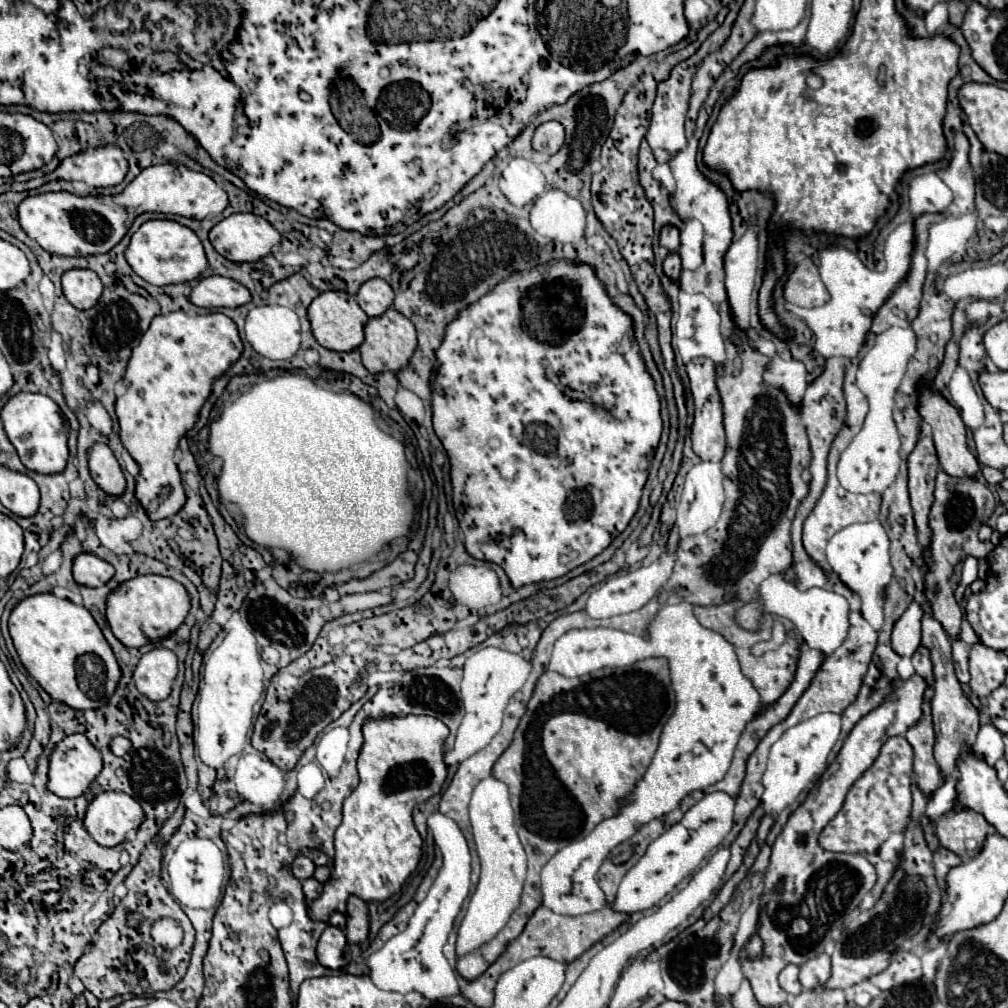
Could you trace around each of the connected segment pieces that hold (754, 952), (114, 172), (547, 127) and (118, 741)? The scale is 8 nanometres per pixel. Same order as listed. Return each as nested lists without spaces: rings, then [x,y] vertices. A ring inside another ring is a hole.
[[[758,930],[754,934],[750,934],[750,938],[746,940],[744,944],[744,950],[746,950],[746,958],[748,960],[758,960],[762,956],[762,948],[764,948],[764,942],[758,934]]]
[[[116,144],[86,148],[80,154],[68,156],[60,162],[60,166],[50,172],[50,180],[82,180],[88,186],[106,188],[120,184],[128,172],[128,162],[124,152]]]
[[[556,120],[540,124],[532,138],[532,148],[538,152],[546,152],[546,154],[558,152],[562,144],[564,144],[564,128]]]
[[[116,736],[116,738],[112,738],[112,742],[110,742],[110,750],[112,750],[112,754],[116,754],[116,756],[124,756],[128,750],[130,750],[130,740],[126,740],[124,736]]]

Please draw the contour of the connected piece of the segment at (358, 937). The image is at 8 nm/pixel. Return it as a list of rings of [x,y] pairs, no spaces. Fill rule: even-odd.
[[[350,896],[348,898],[348,926],[346,926],[346,938],[350,944],[358,944],[368,938],[368,906],[362,898]]]

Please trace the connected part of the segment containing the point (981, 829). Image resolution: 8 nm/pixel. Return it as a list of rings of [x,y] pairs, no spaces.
[[[960,808],[942,814],[934,822],[934,832],[942,848],[952,850],[954,854],[968,860],[974,858],[982,848],[988,834],[988,822],[982,814],[970,808]]]

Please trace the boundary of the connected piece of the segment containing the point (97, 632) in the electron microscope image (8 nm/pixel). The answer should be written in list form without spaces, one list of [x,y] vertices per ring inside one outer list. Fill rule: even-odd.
[[[34,594],[24,600],[20,600],[10,618],[8,618],[10,636],[14,640],[14,648],[28,670],[28,674],[58,702],[64,702],[72,708],[86,710],[86,708],[98,708],[102,706],[112,694],[120,680],[120,668],[114,658],[114,652],[110,644],[106,642],[102,630],[98,628],[96,620],[90,616],[90,612],[84,606],[78,606],[70,600],[56,598],[54,594]]]

